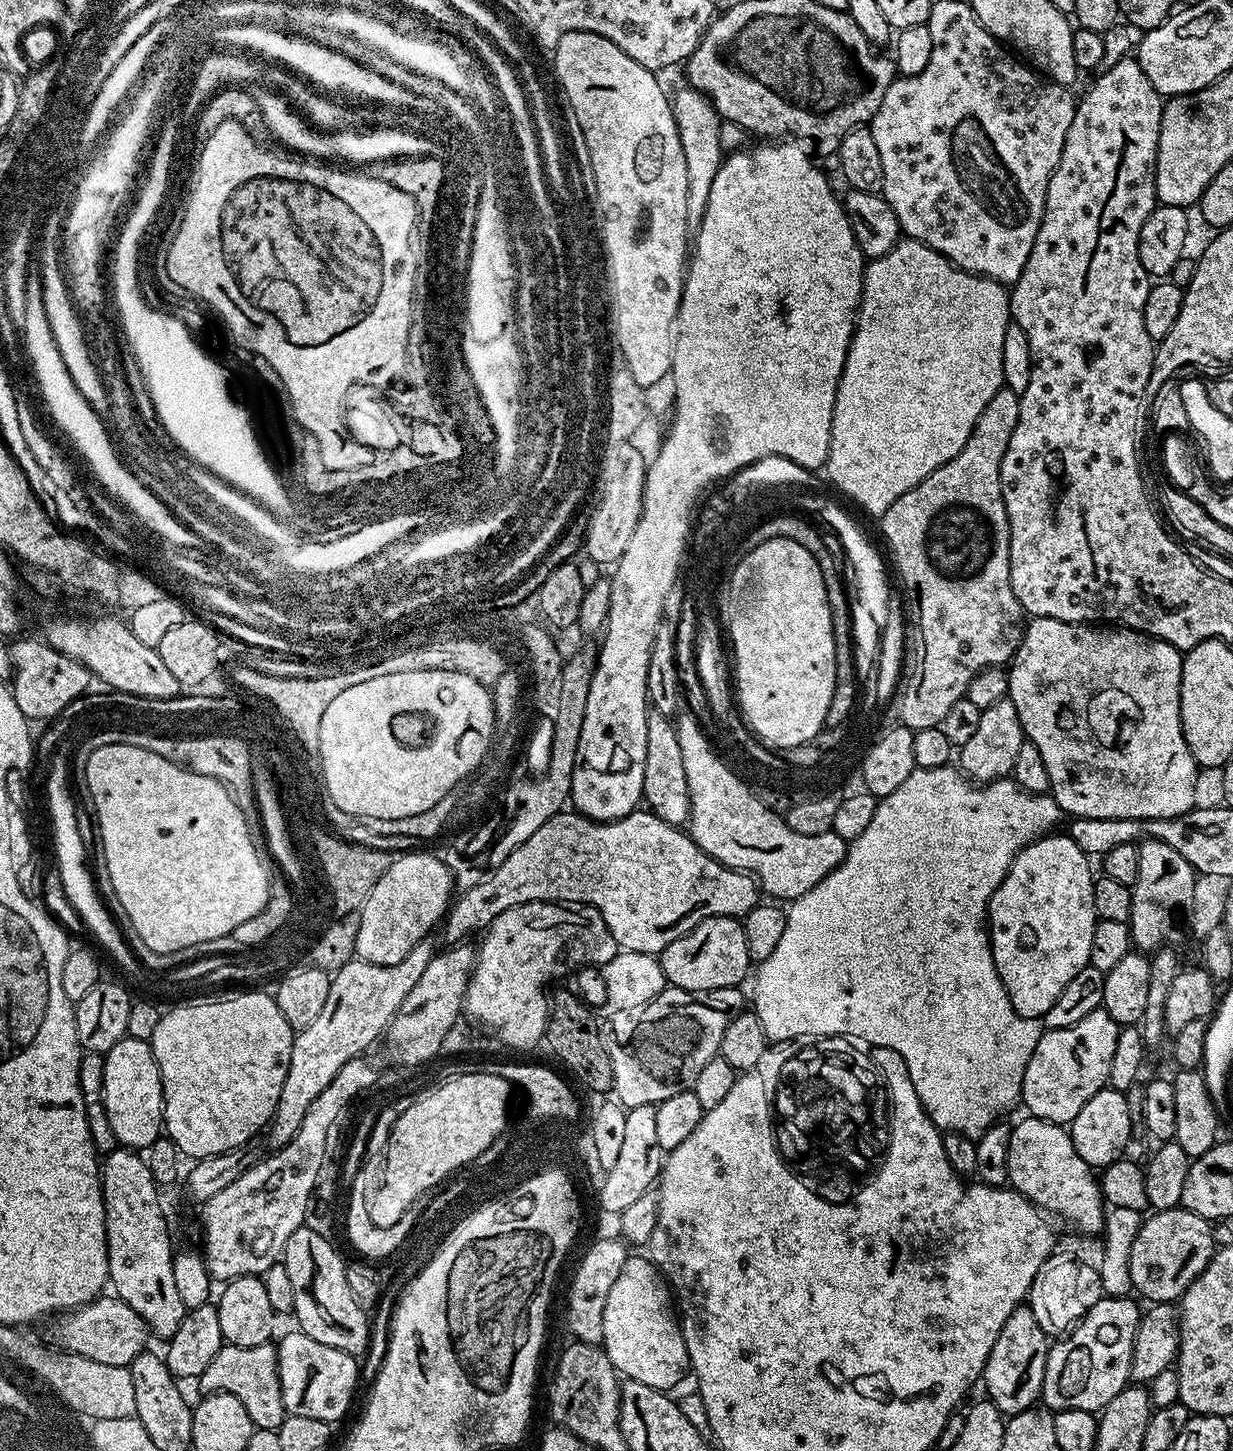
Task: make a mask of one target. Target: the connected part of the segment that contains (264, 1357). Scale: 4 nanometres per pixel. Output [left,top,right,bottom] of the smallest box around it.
[198,1342,286,1429]

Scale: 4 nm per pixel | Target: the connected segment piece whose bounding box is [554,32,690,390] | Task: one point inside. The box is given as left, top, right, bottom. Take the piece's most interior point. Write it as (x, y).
(626, 118)

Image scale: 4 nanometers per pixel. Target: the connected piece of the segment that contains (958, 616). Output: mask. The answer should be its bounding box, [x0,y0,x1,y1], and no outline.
[878,387,1026,728]

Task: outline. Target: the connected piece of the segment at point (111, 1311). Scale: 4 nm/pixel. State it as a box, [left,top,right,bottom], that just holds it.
[54,1294,150,1367]

